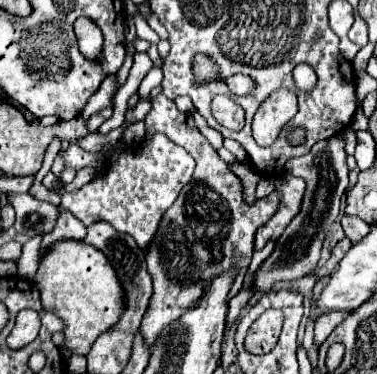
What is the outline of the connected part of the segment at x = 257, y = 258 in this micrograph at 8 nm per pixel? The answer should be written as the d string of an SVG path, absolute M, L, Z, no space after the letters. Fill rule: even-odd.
M273 238L269 240L266 246L262 250L254 251L251 259L250 266L248 268L248 274L253 274L260 266L260 264L270 256L270 254L274 250L274 246L276 245L276 240Z

